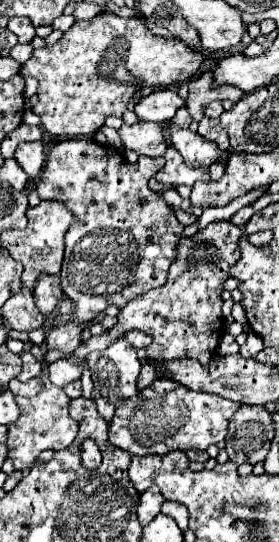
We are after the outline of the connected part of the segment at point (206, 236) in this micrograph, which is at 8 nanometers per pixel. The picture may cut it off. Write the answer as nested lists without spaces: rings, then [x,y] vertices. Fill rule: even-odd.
[[[211,222],[195,236],[181,238],[177,244],[177,256],[169,268],[167,282],[157,290],[137,296],[135,300],[131,300],[131,304],[125,304],[119,310],[117,324],[111,330],[105,330],[103,334],[91,336],[89,340],[81,342],[79,348],[73,352],[73,356],[49,364],[51,382],[57,384],[59,388],[65,388],[67,384],[79,380],[83,368],[87,366],[87,356],[93,350],[107,348],[111,340],[123,338],[129,330],[141,330],[153,338],[153,342],[147,346],[149,360],[195,358],[201,364],[209,364],[211,358],[217,354],[219,342],[225,334],[225,326],[223,326],[225,322],[221,314],[221,306],[223,306],[221,292],[223,292],[223,282],[229,278],[229,268],[239,260],[237,240],[241,234],[243,230],[239,226],[233,226],[229,222]]]

